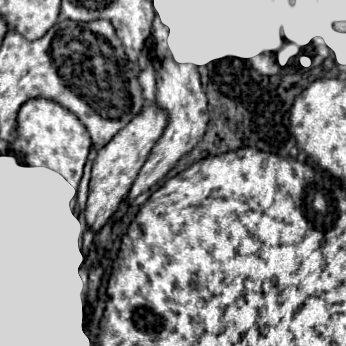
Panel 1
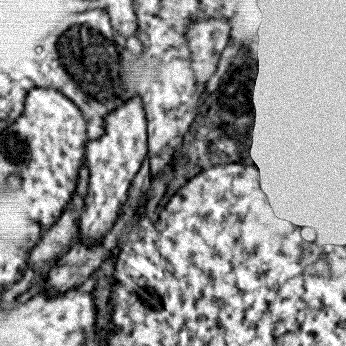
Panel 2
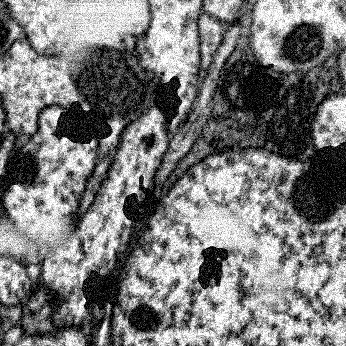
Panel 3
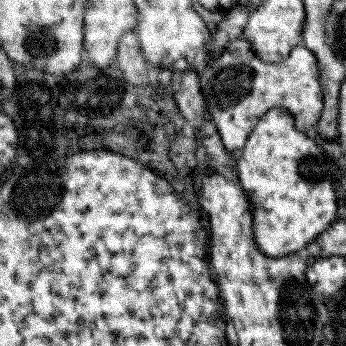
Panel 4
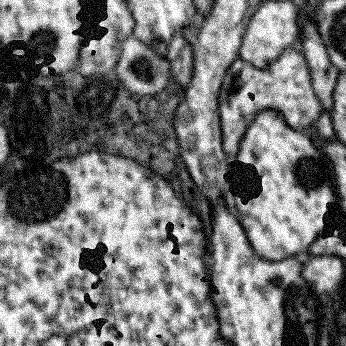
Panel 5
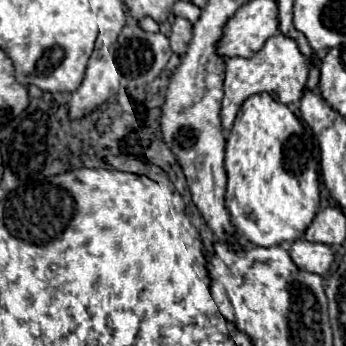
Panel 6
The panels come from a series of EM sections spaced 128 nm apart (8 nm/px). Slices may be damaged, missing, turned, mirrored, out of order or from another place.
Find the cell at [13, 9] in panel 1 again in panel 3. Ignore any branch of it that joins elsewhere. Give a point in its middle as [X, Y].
[48, 20]

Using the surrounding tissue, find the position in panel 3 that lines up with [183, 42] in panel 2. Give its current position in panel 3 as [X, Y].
[185, 22]

